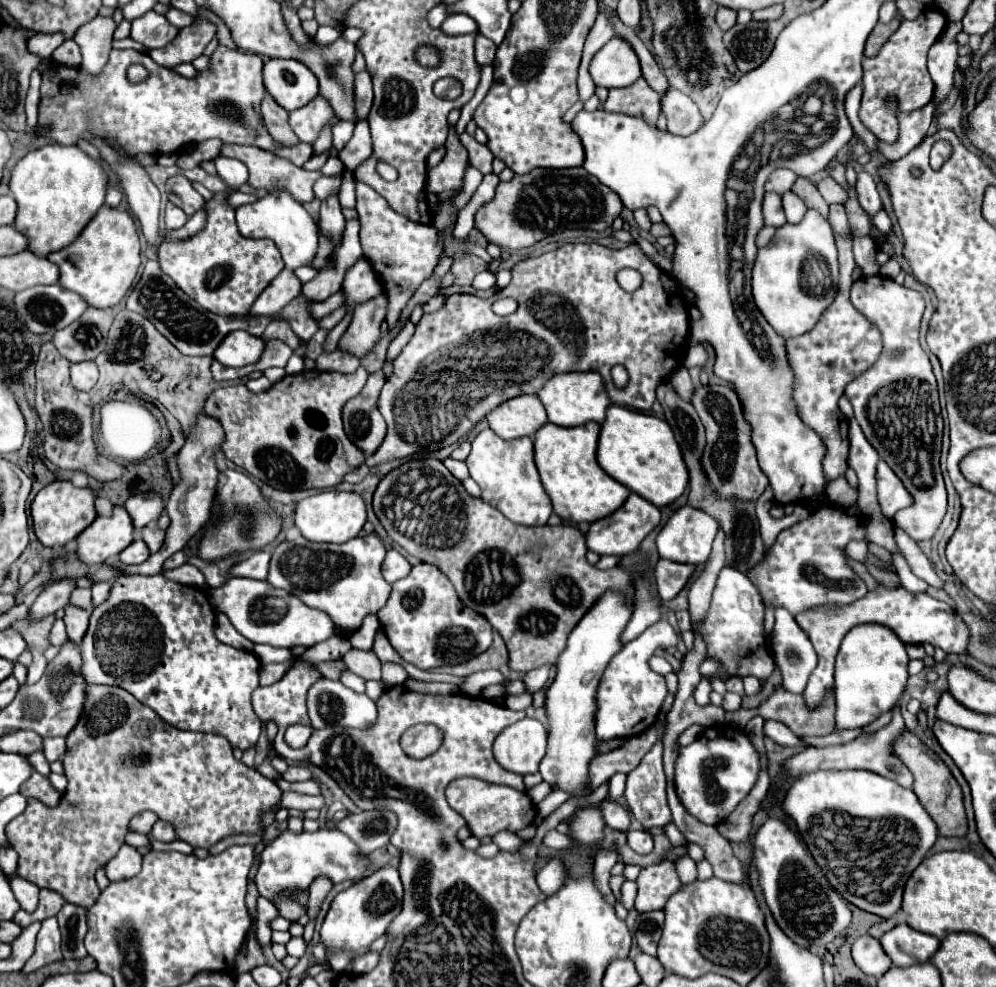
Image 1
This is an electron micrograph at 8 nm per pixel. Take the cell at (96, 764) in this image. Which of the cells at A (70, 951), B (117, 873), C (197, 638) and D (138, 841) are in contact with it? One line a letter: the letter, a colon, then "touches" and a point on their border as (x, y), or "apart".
A: touches (76, 904)
B: touches (115, 854)
C: touches (159, 715)
D: touches (133, 831)

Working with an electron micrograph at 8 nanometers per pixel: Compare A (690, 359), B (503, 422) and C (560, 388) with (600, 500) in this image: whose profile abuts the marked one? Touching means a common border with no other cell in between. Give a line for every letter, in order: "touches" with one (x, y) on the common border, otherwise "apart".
A: apart
B: touches (540, 428)
C: touches (574, 426)

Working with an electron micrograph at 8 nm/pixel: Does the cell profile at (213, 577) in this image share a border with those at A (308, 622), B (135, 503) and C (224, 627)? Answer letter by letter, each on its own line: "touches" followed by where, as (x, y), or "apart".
A: touches (218, 586)
B: apart
C: apart

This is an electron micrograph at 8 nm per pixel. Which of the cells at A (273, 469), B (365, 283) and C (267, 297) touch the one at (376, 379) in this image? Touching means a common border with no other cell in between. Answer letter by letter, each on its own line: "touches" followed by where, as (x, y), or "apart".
A: touches (342, 420)
B: apart
C: apart

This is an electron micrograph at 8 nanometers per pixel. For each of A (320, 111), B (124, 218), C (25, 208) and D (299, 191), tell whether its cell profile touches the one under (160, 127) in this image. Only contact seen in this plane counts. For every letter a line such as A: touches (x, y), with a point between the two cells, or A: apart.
A: touches (305, 142)
B: apart
C: touches (61, 143)
D: touches (266, 150)

